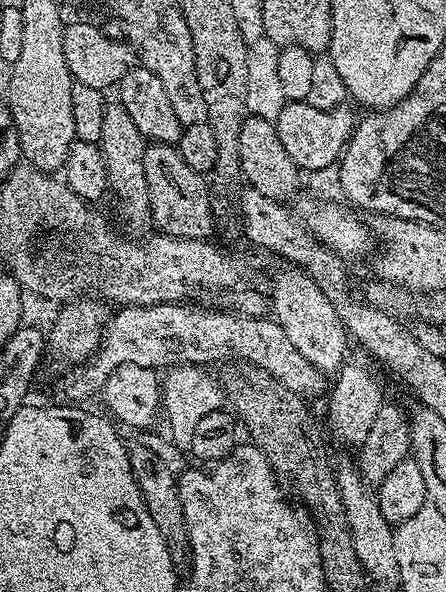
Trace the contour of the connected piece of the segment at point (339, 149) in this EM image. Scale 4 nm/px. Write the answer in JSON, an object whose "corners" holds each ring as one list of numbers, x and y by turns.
{"corners":[[305,101,287,102,286,108,276,121,278,136,284,149,288,149,288,157,296,161,303,172,311,173,324,167,333,167,341,160,342,152,346,150,351,135,354,134,356,118,349,111,349,106,343,105,333,111,313,108]]}

